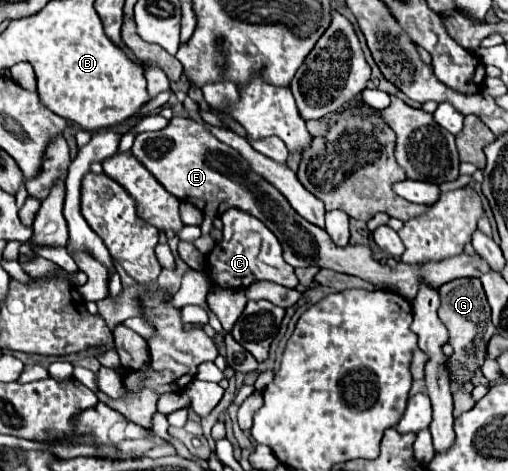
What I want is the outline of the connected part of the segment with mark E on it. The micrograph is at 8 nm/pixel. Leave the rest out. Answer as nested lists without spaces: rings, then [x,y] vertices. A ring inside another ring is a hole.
[[[172,118],[170,124],[158,132],[142,132],[136,134],[134,146],[130,150],[150,172],[152,176],[176,198],[190,202],[198,206],[204,212],[202,222],[202,236],[210,234],[212,220],[218,218],[228,208],[240,208],[258,220],[262,220],[280,240],[284,250],[284,260],[298,266],[318,266],[328,268],[334,272],[344,272],[358,276],[372,284],[386,284],[394,286],[398,294],[404,298],[414,298],[418,292],[420,280],[424,280],[430,286],[442,286],[450,280],[464,278],[464,276],[476,276],[480,278],[490,268],[480,256],[466,256],[460,254],[456,258],[446,258],[440,262],[426,262],[420,266],[408,266],[398,262],[398,266],[382,266],[372,258],[372,250],[368,246],[344,246],[338,248],[326,234],[324,228],[312,226],[308,220],[304,220],[290,204],[288,200],[262,176],[250,170],[246,160],[232,150],[230,146],[222,144],[218,138],[214,138],[202,124],[192,122],[192,118]]]

